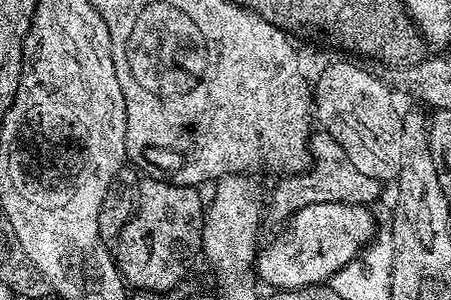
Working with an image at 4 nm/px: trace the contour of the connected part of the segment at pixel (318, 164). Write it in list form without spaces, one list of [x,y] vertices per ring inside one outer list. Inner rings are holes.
[[[323,129],[317,130],[310,139],[310,166],[308,170],[295,175],[277,178],[276,188],[272,191],[272,215],[281,221],[287,220],[298,209],[315,203],[362,203],[375,204],[380,195],[381,180],[366,177],[359,169],[354,169],[346,149],[330,137]]]

